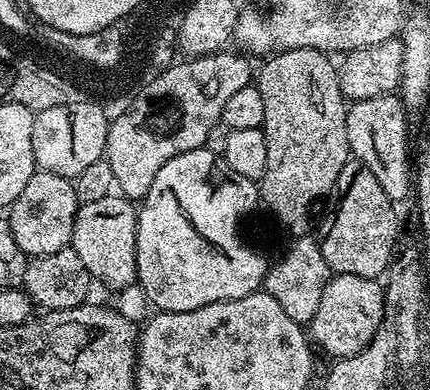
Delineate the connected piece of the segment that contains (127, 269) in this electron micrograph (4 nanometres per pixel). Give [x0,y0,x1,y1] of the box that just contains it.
[70,195,137,289]

